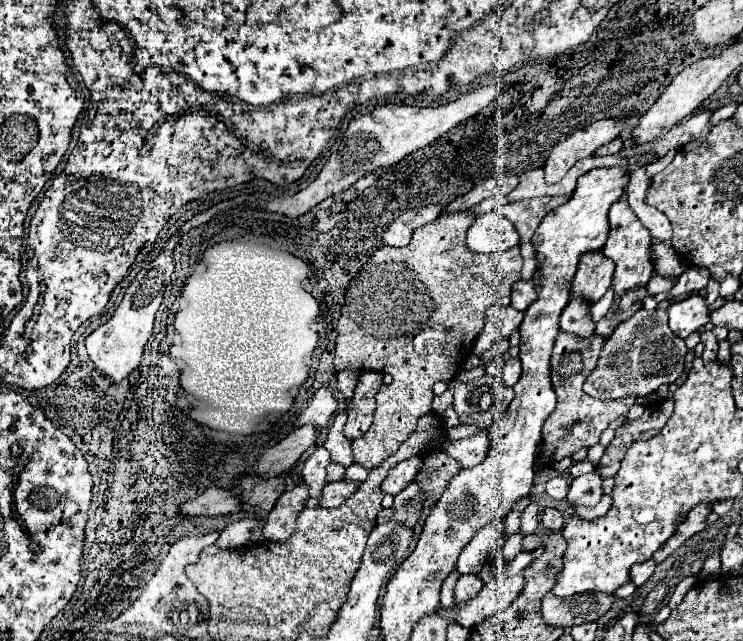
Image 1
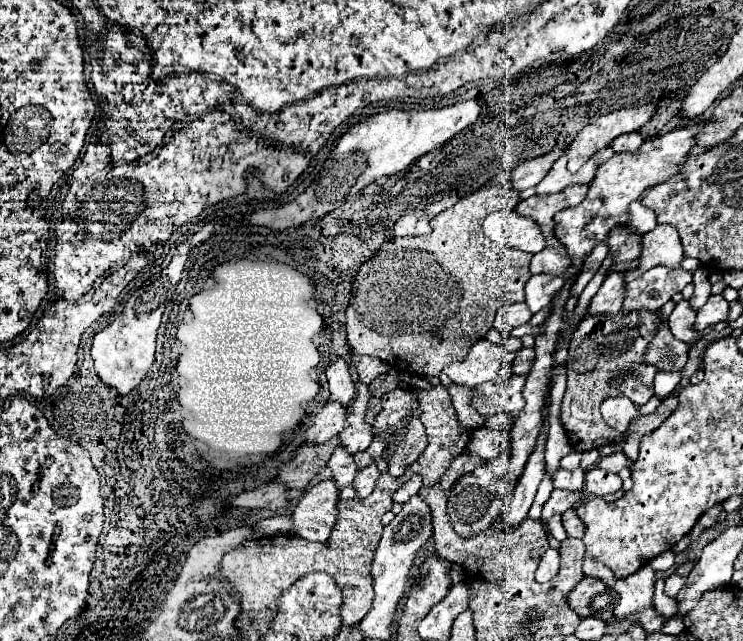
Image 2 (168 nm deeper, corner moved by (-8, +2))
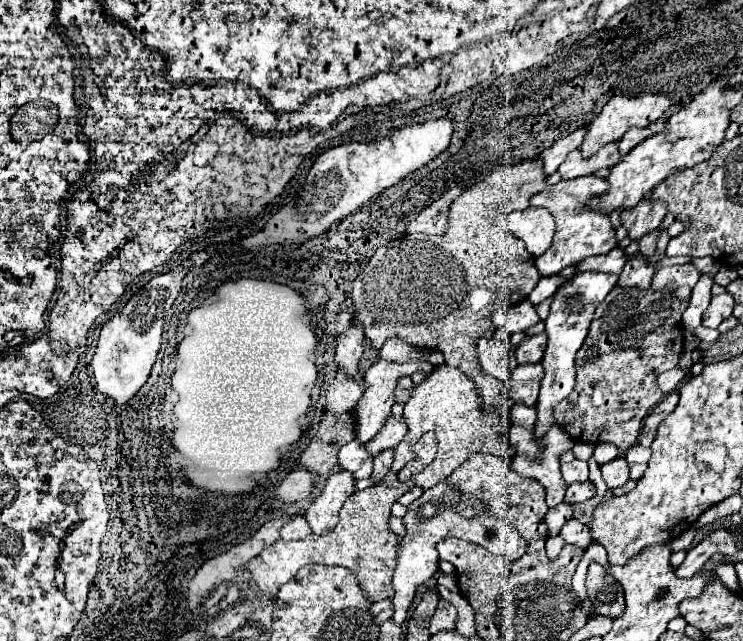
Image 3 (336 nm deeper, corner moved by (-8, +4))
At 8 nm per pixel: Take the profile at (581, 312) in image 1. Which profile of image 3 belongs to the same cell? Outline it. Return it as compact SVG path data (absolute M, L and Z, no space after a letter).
M633 259L627 261L623 271L619 273L619 287L635 287L635 289L649 289L651 285L651 277L653 277L655 269L653 265L649 265L645 259Z

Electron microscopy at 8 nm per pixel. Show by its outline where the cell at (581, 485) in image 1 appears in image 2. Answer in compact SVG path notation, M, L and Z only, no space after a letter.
M599 467L587 471L587 491L591 495L597 495L597 497L603 497L603 495L609 495L609 493L615 493L623 487L623 481L617 473L611 473L611 471L603 471Z

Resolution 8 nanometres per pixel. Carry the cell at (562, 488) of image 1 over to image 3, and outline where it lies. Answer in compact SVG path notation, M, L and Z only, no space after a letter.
M575 459L575 461L565 463L561 467L561 475L563 475L563 481L567 485L571 485L571 483L585 483L589 479L589 467L587 467L585 461Z

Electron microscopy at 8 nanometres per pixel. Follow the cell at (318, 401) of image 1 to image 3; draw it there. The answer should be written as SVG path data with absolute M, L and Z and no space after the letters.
M353 323L343 335L341 335L341 343L335 349L335 363L337 367L343 367L347 371L347 375L357 375L357 363L359 357L363 353L361 345L363 345L363 327L359 323Z

